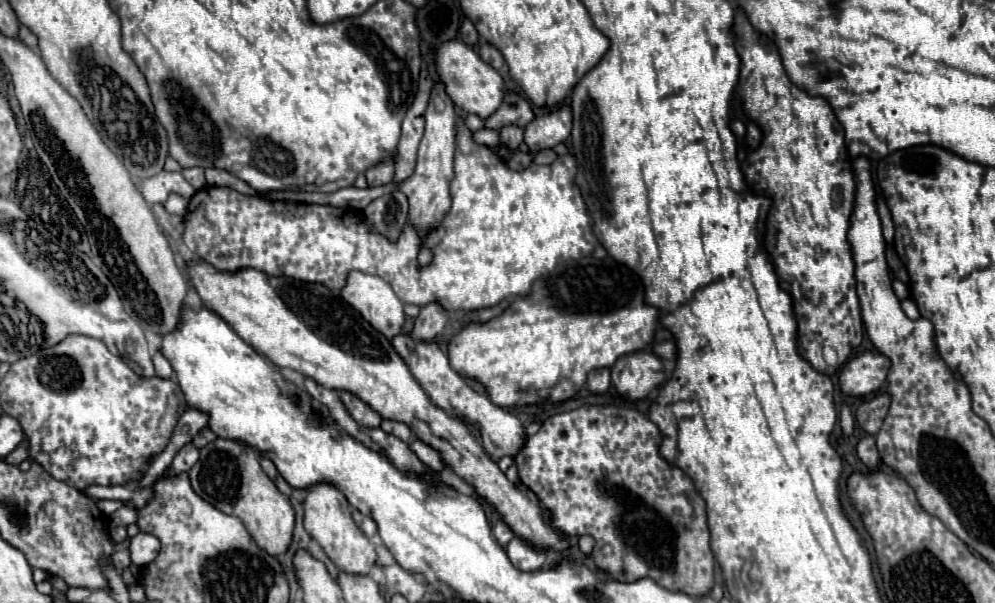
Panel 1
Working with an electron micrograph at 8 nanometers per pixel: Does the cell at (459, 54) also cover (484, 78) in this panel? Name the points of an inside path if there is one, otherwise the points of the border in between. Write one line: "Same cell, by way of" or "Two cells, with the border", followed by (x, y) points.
Same cell, by way of (482, 69)

